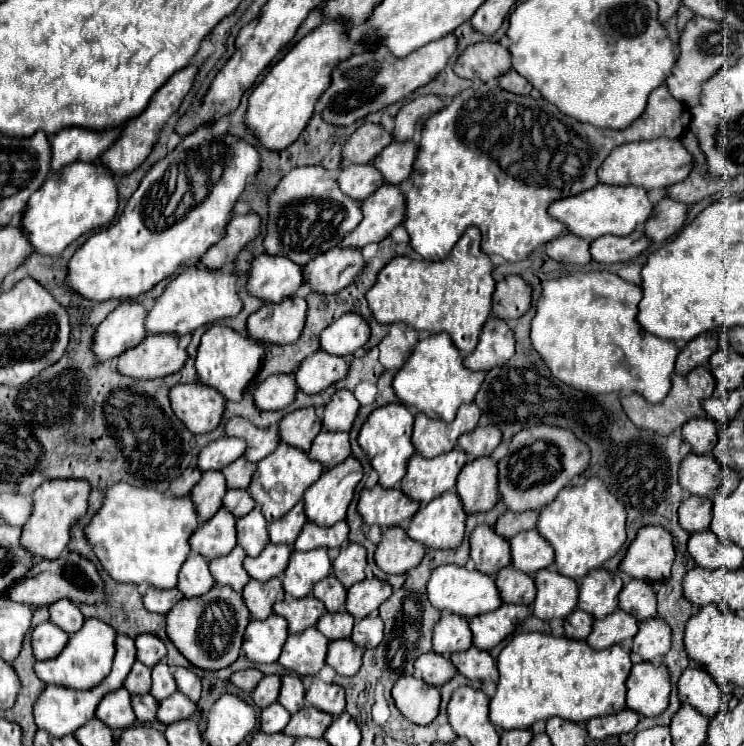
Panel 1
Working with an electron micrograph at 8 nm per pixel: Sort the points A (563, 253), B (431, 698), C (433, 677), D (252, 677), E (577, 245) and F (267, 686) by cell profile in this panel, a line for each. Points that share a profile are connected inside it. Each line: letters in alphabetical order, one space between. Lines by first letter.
A E
B
C
D
F

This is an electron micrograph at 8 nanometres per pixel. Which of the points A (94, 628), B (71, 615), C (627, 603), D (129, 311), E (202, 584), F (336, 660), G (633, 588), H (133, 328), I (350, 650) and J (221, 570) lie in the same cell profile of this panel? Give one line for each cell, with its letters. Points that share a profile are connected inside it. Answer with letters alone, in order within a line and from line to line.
A
B
C G
D H
E
F I
J

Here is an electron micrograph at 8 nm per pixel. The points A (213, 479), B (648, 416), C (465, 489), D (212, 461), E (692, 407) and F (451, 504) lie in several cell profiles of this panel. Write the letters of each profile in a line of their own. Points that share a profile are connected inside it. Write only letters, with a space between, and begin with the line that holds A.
A
B E
C
D
F

